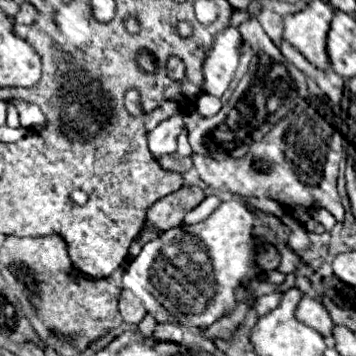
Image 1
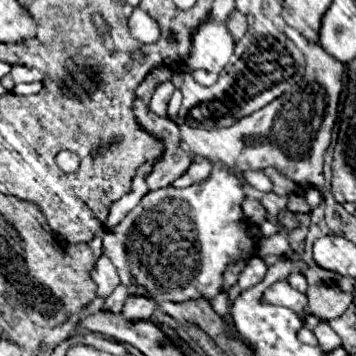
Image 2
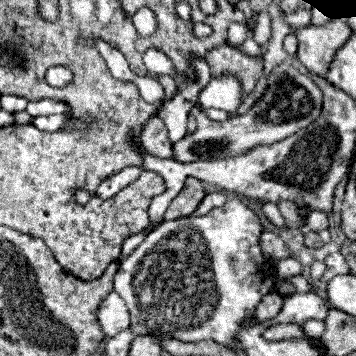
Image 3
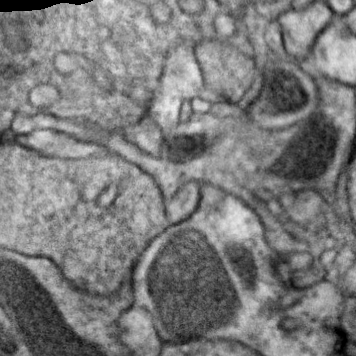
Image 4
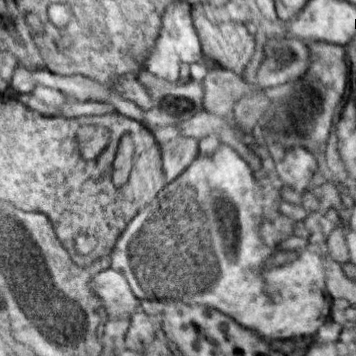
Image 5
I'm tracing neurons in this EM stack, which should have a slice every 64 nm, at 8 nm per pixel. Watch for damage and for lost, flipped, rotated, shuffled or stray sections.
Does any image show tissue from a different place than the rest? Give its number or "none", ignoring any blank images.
none

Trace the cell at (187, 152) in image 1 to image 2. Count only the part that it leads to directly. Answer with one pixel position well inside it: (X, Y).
(173, 109)

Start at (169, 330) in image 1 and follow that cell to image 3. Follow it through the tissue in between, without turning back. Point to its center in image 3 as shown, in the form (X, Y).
(145, 351)

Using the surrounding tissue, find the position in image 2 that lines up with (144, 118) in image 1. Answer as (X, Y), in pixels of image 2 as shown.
(137, 84)

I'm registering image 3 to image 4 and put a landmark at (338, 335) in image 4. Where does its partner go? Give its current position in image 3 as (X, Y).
(321, 348)

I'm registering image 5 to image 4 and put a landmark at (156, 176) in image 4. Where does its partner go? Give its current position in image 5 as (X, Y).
(157, 131)

